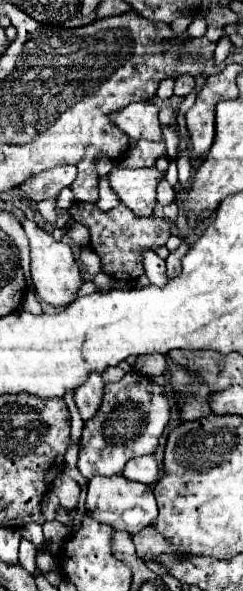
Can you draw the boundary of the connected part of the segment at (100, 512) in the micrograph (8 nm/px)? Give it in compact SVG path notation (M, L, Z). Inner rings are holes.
M93 476L93 480L89 480L85 510L97 522L109 524L115 530L125 530L129 534L141 532L141 528L151 526L153 520L157 518L157 502L151 486L141 482L131 482L125 476L109 476L109 478Z

